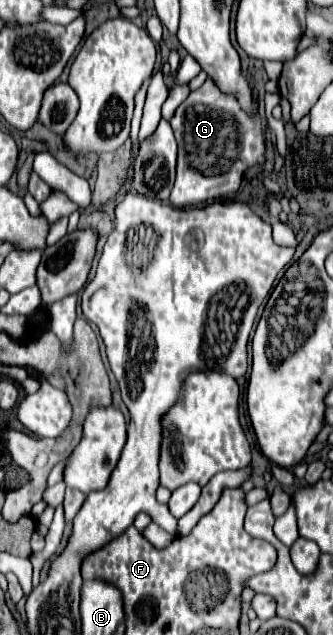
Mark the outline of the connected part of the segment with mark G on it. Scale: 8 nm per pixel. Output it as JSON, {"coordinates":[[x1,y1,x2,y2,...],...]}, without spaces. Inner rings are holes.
{"coordinates":[[211,79,177,107,171,127,179,143,177,175,171,191,175,207,197,205,235,193,249,167,265,165,265,129,259,111,247,113,233,95,223,95]]}

